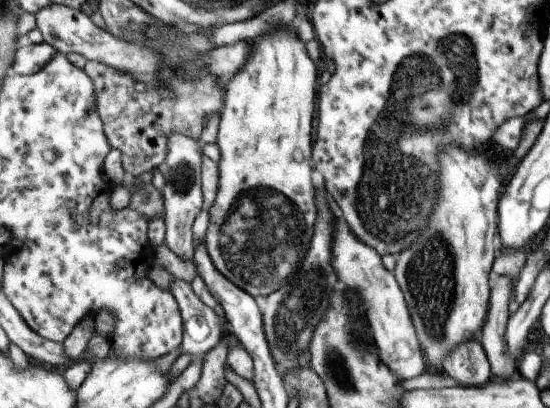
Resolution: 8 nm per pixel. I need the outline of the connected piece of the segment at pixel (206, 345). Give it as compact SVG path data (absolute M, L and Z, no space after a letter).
M175 277L175 284L172 286L171 292L175 294L175 298L179 301L181 312L184 319L187 320L185 334L183 335L183 344L179 348L179 353L185 360L204 357L210 350L213 350L220 342L227 340L230 348L240 343L237 335L233 332L231 324L223 320L213 307L206 305L192 291L192 285L184 280L178 280Z

